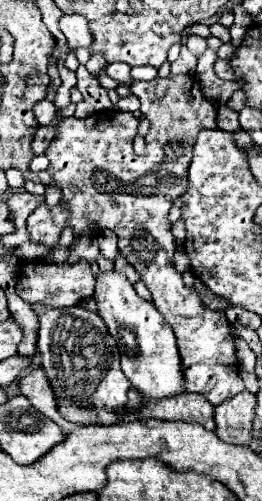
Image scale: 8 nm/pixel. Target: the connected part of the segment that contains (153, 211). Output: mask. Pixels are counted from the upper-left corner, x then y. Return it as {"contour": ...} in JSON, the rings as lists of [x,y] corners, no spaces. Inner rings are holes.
{"contour":[[[114,62],[106,66],[106,74],[114,78],[118,84],[126,84],[130,92],[140,100],[140,112],[150,122],[150,130],[146,134],[146,156],[136,156],[132,142],[136,136],[138,120],[130,112],[98,112],[88,118],[62,118],[54,126],[54,138],[46,150],[46,156],[50,160],[48,172],[52,176],[52,186],[58,186],[62,192],[62,200],[50,208],[44,200],[36,206],[36,210],[28,216],[28,234],[30,240],[36,244],[44,244],[50,252],[56,250],[58,240],[62,236],[64,228],[72,228],[74,232],[74,244],[84,236],[98,236],[102,230],[114,230],[118,236],[120,254],[134,266],[134,270],[140,274],[142,282],[152,294],[152,302],[156,310],[164,316],[164,320],[172,326],[174,336],[178,340],[180,358],[184,364],[186,374],[186,392],[200,392],[204,394],[214,406],[222,404],[236,394],[244,390],[244,382],[238,372],[238,358],[236,358],[236,346],[234,338],[230,334],[230,322],[226,320],[224,312],[212,312],[200,304],[200,298],[196,290],[186,288],[182,284],[182,274],[174,268],[174,250],[176,240],[170,232],[170,220],[168,210],[174,202],[174,198],[184,194],[186,182],[188,182],[188,166],[192,160],[192,150],[196,142],[196,134],[204,128],[216,128],[216,116],[218,108],[212,100],[208,100],[202,94],[202,86],[196,80],[196,76],[170,74],[168,78],[154,78],[150,82],[132,80],[130,66],[124,62]]]}

